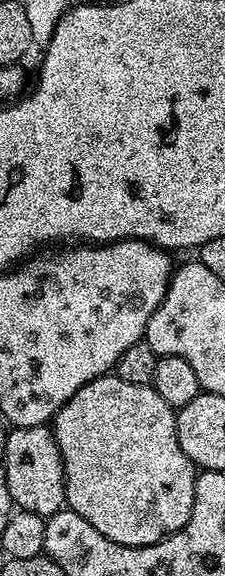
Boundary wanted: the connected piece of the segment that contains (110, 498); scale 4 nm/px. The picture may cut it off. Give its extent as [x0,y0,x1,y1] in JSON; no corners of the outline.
[51,373,198,547]

